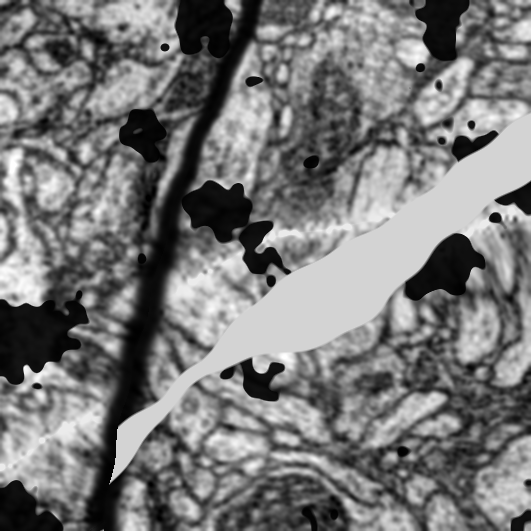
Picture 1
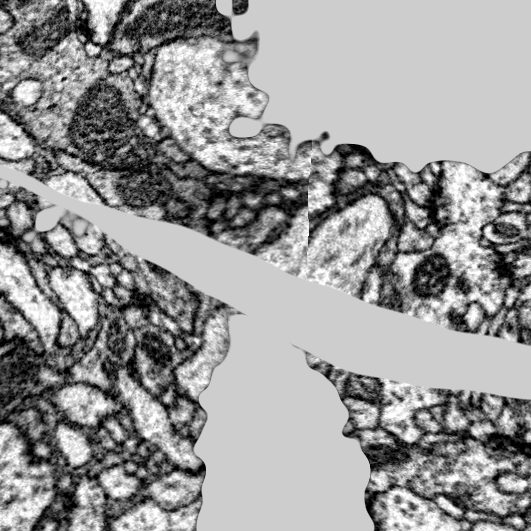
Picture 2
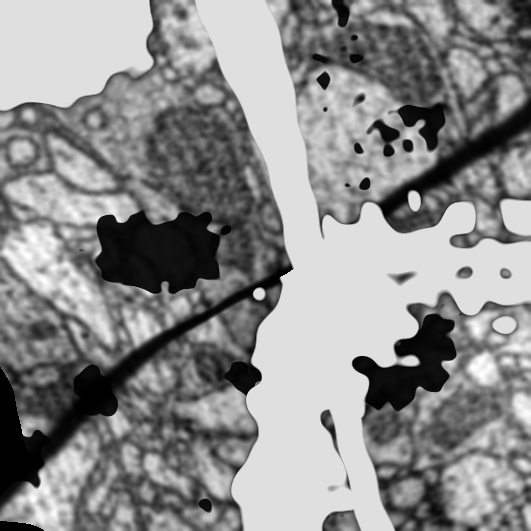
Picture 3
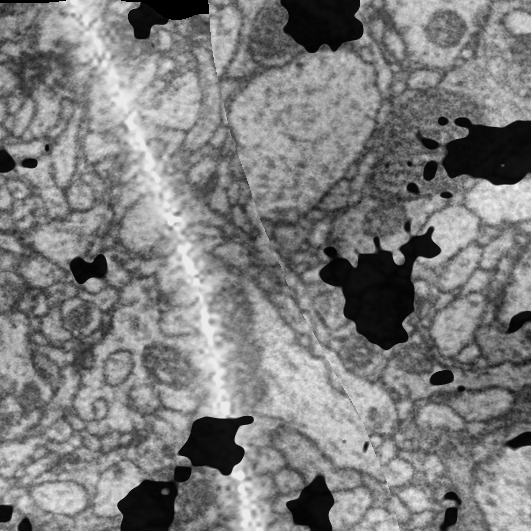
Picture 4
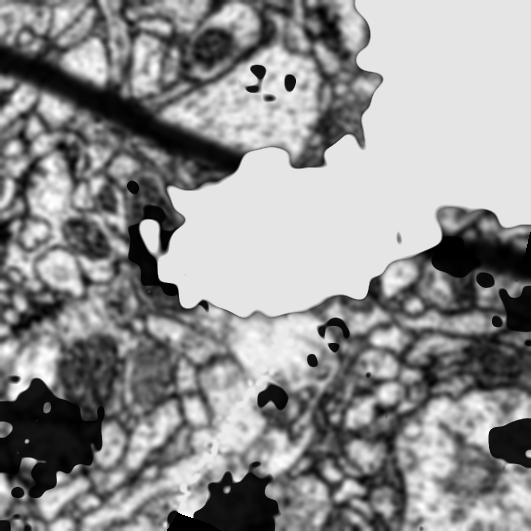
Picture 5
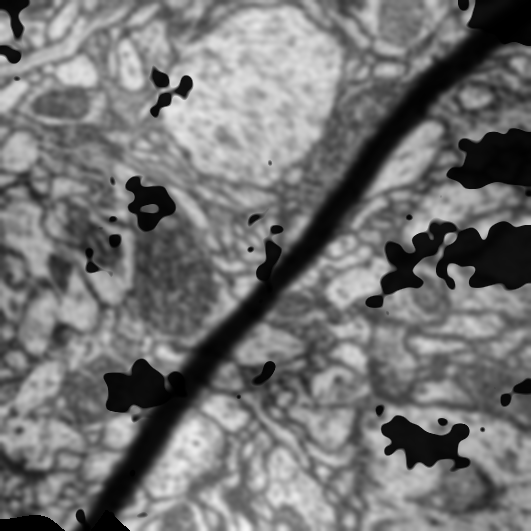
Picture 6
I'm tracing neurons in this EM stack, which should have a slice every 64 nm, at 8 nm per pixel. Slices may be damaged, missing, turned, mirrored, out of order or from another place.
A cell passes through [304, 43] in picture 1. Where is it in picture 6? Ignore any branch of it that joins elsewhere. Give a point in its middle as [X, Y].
[386, 70]

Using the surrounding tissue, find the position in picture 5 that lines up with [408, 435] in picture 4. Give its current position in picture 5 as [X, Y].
[336, 387]

